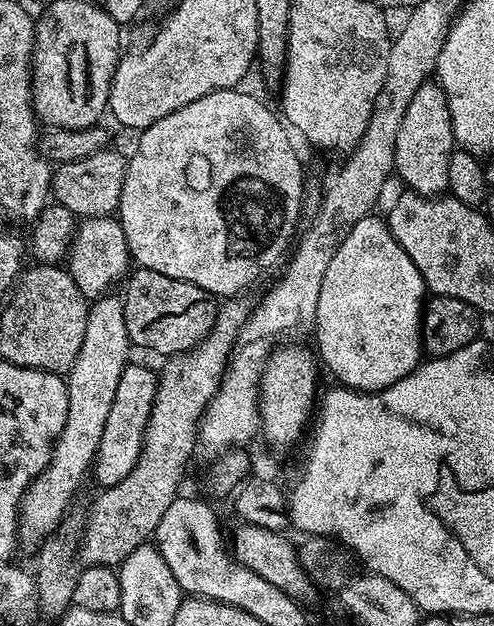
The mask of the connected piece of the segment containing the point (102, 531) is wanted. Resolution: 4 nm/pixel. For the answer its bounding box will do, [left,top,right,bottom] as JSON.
[78,298,254,568]

